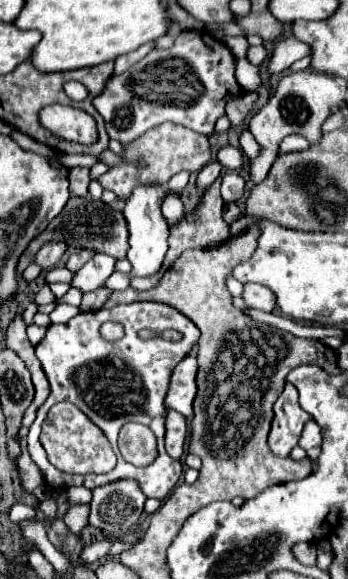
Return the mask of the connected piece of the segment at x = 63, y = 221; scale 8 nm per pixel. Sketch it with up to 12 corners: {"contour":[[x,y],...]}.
{"contour":[[71,196],[19,256],[19,274],[55,240],[125,258],[123,212],[91,196]]}

